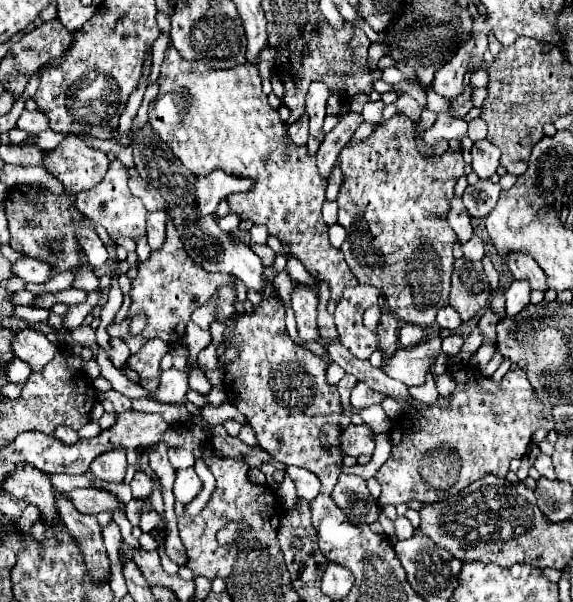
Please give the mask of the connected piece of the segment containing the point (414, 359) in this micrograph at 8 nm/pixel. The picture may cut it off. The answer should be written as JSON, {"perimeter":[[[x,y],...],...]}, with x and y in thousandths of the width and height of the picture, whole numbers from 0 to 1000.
{"perimeter":[[[756,560],[735,573],[724,576],[700,576],[689,583],[689,590],[682,596],[675,596],[675,603],[668,606],[668,616],[707,636],[710,643],[717,640],[735,640],[742,633],[742,623],[749,620],[749,603],[756,600],[756,593],[770,583],[770,563]]]}

